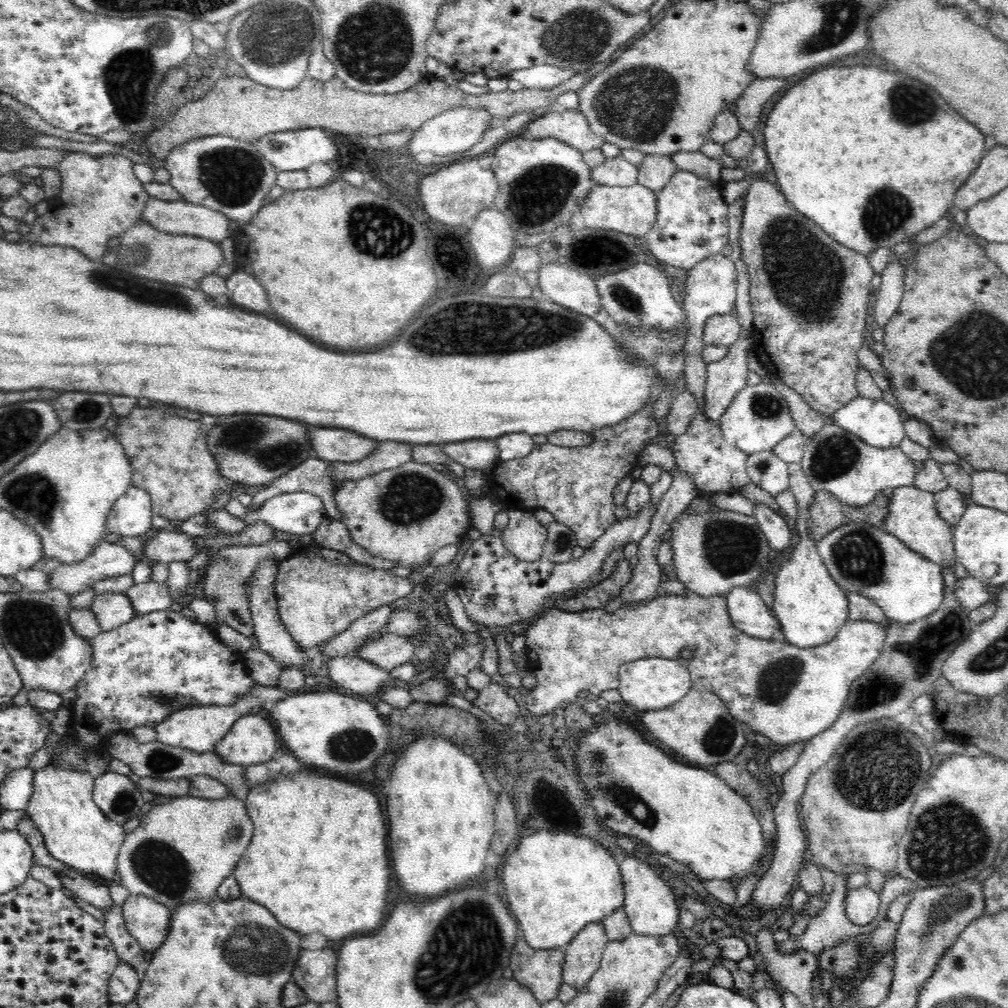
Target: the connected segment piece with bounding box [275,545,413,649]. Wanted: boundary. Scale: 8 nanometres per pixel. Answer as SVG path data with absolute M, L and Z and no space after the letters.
M306 545L280 561L275 584L280 618L302 649L324 645L358 618L408 596L412 591L413 585L406 577L362 563L336 565L322 559Z

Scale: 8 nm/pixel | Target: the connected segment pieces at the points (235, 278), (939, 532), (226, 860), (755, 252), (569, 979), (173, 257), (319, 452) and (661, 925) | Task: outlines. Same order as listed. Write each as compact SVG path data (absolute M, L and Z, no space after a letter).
M238 269L226 278L226 284L234 304L249 312L268 312L266 289L251 274Z
M915 485L900 486L893 489L893 496L889 505L889 514L882 528L899 538L910 550L917 552L924 558L942 566L953 566L956 563L954 553L953 528L938 516L935 493L922 490Z
M188 794L164 804L160 802L141 815L139 826L125 836L117 863L121 885L128 889L129 894L152 898L172 911L194 900L209 902L222 882L233 875L240 858L247 852L252 836L253 822L245 801L233 795L222 800L210 800Z
M759 178L750 184L748 194L745 198L744 216L742 216L742 226L740 226L740 247L742 247L742 261L746 263L746 270L750 277L750 306L753 316L753 344L754 352L759 357L760 363L775 375L782 383L798 392L803 400L820 414L828 417L832 416L836 410L840 410L852 400L859 398L858 388L856 388L856 378L860 370L858 352L860 346L866 341L866 318L868 318L868 308L871 308L870 294L872 294L872 277L877 274L870 265L867 256L850 250L847 246L842 246L828 234L824 234L817 224L812 224L809 218L800 214L780 192L777 183L771 183Z
M591 923L582 928L564 948L563 982L577 992L582 991L600 968L602 954L608 942L603 923Z
M142 219L126 230L116 241L115 250L105 251L100 261L140 278L198 289L204 276L217 274L216 270L224 262L224 251L214 241L199 236L160 231Z
M311 426L310 430L315 456L328 463L360 462L379 446L378 441L345 429Z
M618 856L622 879L624 880L625 902L623 903L633 932L644 936L666 936L670 934L680 916L678 896L660 877L660 871L642 860Z

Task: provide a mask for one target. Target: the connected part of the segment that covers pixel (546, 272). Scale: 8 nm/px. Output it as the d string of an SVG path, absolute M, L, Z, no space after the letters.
M552 262L538 268L538 286L546 299L594 318L602 303L596 281L580 271Z

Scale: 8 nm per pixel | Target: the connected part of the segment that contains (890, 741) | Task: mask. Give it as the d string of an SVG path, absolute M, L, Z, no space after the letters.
M880 718L856 726L836 748L832 758L808 778L804 794L799 800L799 817L804 826L813 863L821 870L832 871L836 877L854 864L870 867L884 876L897 869L900 839L907 831L916 797L926 788L934 766L928 748L922 745L919 737L910 729L896 723L894 718Z

